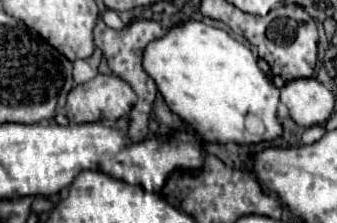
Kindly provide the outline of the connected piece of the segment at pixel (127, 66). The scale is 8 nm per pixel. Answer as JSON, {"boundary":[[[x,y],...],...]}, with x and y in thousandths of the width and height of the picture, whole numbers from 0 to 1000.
{"boundary":[[[291,76],[285,130],[279,130],[279,202],[303,220],[315,274],[320,274],[320,300],[338,318],[338,336],[350,336],[356,354],[380,363],[380,381],[386,381],[386,390],[398,399],[398,417],[409,426],[409,471],[392,480],[392,498],[386,498],[380,525],[404,525],[404,489],[415,489],[415,525],[439,525],[439,507],[445,507],[445,489],[451,489],[451,462],[457,462],[457,444],[463,444],[469,399],[463,399],[457,354],[421,309],[421,247],[427,247],[433,202],[439,202],[445,184],[457,184],[457,175],[487,166],[487,148],[493,148],[493,139],[487,139],[481,103],[445,94],[445,85],[415,85],[415,94],[404,94],[404,103],[392,103],[392,112],[368,121],[368,130],[356,130],[356,139],[344,139],[344,130],[315,121],[309,94],[303,94],[303,76]]]}

